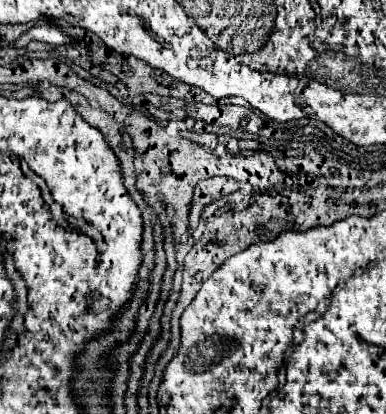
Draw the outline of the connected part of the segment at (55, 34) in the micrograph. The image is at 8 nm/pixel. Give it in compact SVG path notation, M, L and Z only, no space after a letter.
M49 23L29 29L25 35L19 37L17 47L25 47L31 39L37 39L37 41L43 41L43 43L49 43L49 45L67 45L67 43L71 43L71 37L67 37L65 33L61 33L57 27L53 27Z

